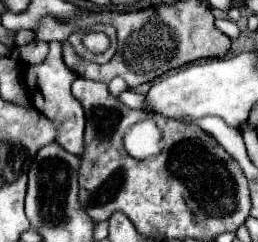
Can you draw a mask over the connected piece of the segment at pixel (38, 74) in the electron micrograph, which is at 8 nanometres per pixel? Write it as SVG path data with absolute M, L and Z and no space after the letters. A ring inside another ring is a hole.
M50 42L50 52L46 56L46 60L38 66L38 68L30 68L28 70L28 78L26 78L26 86L32 92L32 104L34 108L48 116L50 122L54 122L58 126L58 136L56 136L56 142L66 148L68 152L80 156L82 150L84 150L84 110L80 106L80 102L70 94L70 84L72 80L76 78L74 72L68 70L68 66L64 64L62 60L62 44L60 42ZM38 94L38 96L34 96ZM42 94L42 96L40 96ZM42 100L42 102L40 102Z

